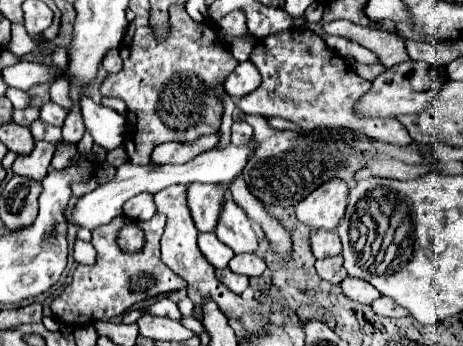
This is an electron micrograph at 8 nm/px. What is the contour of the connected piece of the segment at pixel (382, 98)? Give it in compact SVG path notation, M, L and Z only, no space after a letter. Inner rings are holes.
M407 60L395 64L393 68L387 68L373 80L371 90L357 104L357 112L363 116L383 116L383 118L393 118L399 114L419 114L421 110L425 110L425 104L429 104L429 100L437 96L441 84L445 82L447 76L439 68L423 60Z

